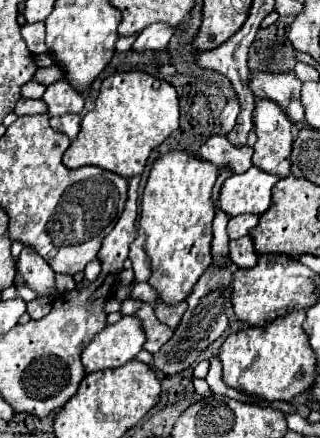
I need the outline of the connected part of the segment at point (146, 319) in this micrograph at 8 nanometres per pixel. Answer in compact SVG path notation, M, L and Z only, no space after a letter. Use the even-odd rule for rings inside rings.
M142 304L142 306L134 312L134 316L140 318L142 328L144 328L144 334L146 334L144 350L148 350L150 354L156 354L156 352L166 344L166 340L170 340L172 330L166 328L162 322L158 322L158 318L154 316L154 310L152 310L150 304Z

